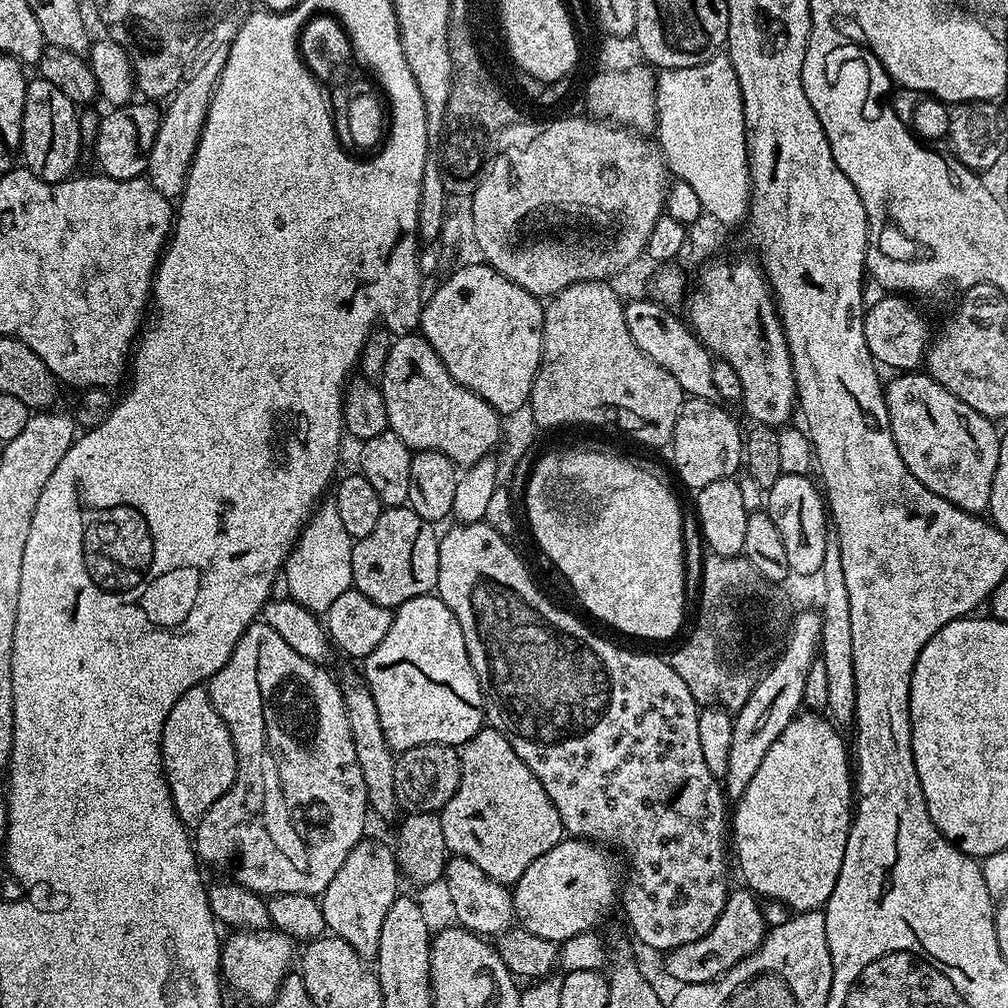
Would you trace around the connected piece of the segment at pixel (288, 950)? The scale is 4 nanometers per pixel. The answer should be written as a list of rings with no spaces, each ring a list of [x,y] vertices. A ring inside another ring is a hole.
[[[264,928],[261,932],[233,931],[232,936],[223,941],[220,949],[220,975],[240,996],[245,996],[252,1004],[271,1005],[276,991],[294,964],[292,937],[284,932]],[[292,964],[292,965],[291,965]]]

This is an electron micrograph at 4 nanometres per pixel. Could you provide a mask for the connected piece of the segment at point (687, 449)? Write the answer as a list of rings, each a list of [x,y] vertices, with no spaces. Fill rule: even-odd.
[[[699,398],[685,399],[680,407],[670,449],[677,478],[691,490],[710,486],[710,482],[731,480],[741,471],[745,459],[745,437],[735,418],[727,411],[731,412],[723,403]]]

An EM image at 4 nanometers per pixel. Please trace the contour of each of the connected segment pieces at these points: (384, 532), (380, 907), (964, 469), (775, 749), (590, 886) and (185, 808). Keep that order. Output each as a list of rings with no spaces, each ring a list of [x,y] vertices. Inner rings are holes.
[[[410,507],[402,508],[384,508],[378,518],[378,523],[374,525],[374,530],[370,530],[370,534],[366,534],[366,538],[355,541],[352,546],[352,557],[350,558],[350,570],[352,571],[352,587],[357,588],[362,594],[366,594],[366,598],[370,598],[370,602],[378,602],[378,606],[386,606],[393,610],[400,607],[402,602],[410,602],[410,598],[418,598],[419,596],[427,596],[435,589],[436,579],[438,578],[438,532],[435,532],[433,525],[429,521],[424,520]]]
[[[365,836],[346,856],[341,870],[335,874],[326,890],[321,893],[325,927],[335,936],[349,942],[363,959],[375,957],[381,937],[383,919],[399,895],[399,868],[393,847],[388,843]]]
[[[913,370],[893,375],[893,380],[887,381],[884,401],[890,417],[890,430],[894,434],[894,446],[898,446],[898,454],[902,454],[902,462],[906,462],[910,474],[914,474],[926,490],[934,490],[938,498],[946,498],[946,502],[967,512],[987,513],[990,490],[994,486],[994,470],[998,470],[1001,433],[996,432],[997,425],[993,421],[966,406],[962,398],[950,394],[950,390],[933,376],[920,374]]]
[[[797,714],[790,726],[778,734],[778,742],[766,750],[762,766],[750,778],[750,786],[746,786],[742,798],[735,803],[730,818],[734,860],[740,863],[743,883],[757,897],[777,900],[792,908],[788,910],[793,913],[823,909],[834,890],[834,882],[838,882],[838,870],[842,870],[842,858],[846,854],[854,811],[854,772],[850,767],[849,745],[847,748],[836,732],[839,732],[837,725],[823,715]]]
[[[565,838],[558,846],[546,850],[542,858],[530,862],[526,866],[526,874],[518,878],[511,889],[516,920],[519,927],[525,928],[530,934],[538,934],[538,938],[563,942],[574,938],[574,934],[593,931],[596,923],[618,904],[618,880],[616,884],[616,868],[607,856],[605,849],[595,842]]]
[[[205,685],[191,687],[179,696],[164,723],[160,747],[175,812],[185,827],[194,828],[236,780],[237,768],[229,728],[214,710]]]

